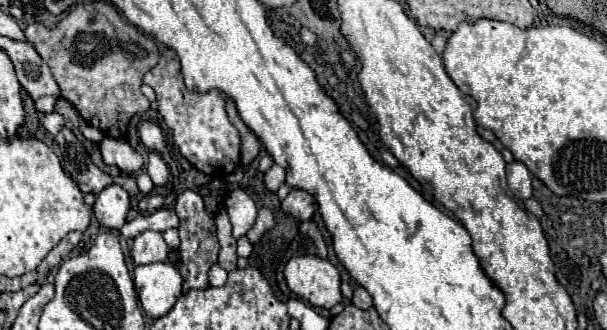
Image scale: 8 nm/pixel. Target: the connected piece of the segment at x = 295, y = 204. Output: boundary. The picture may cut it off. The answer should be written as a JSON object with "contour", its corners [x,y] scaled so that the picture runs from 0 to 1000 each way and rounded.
{"contour":[[[481,573],[474,597],[465,609],[465,633],[468,645],[478,645],[491,670],[504,670],[514,664],[521,639],[521,603],[501,573]]]}

